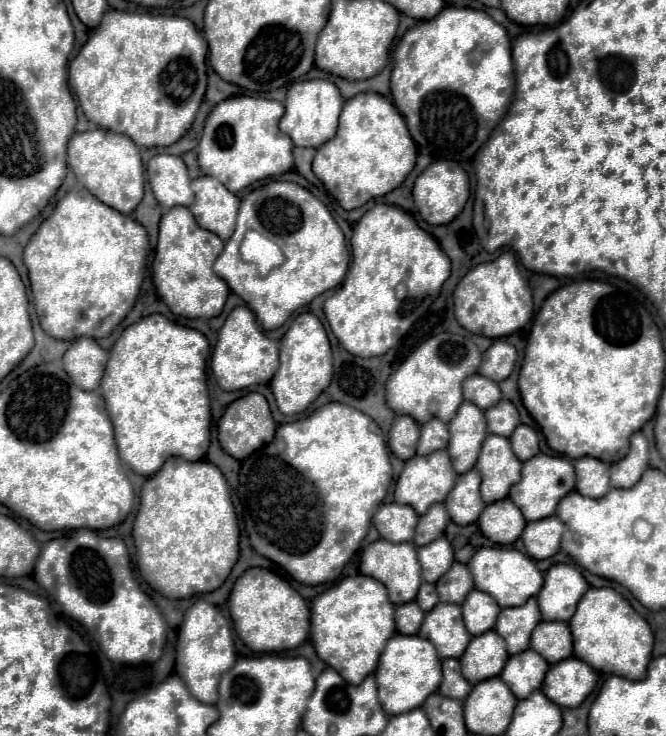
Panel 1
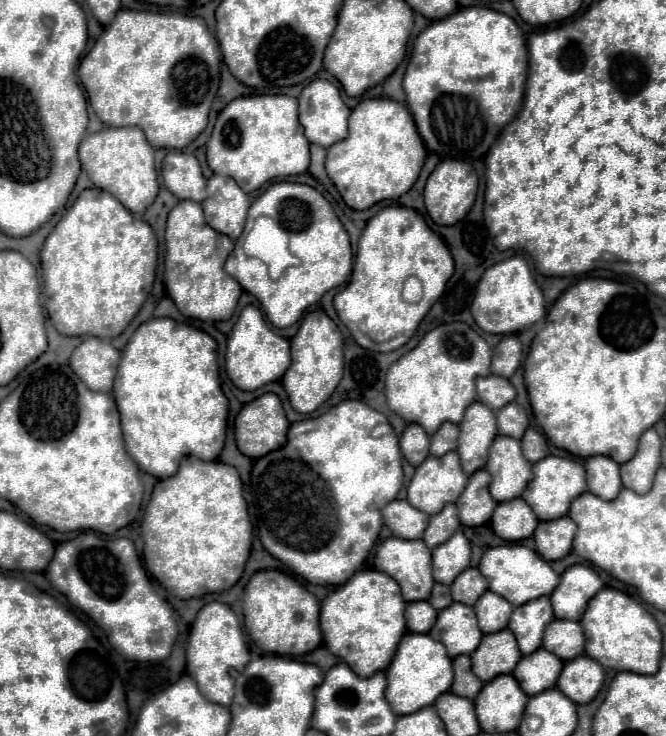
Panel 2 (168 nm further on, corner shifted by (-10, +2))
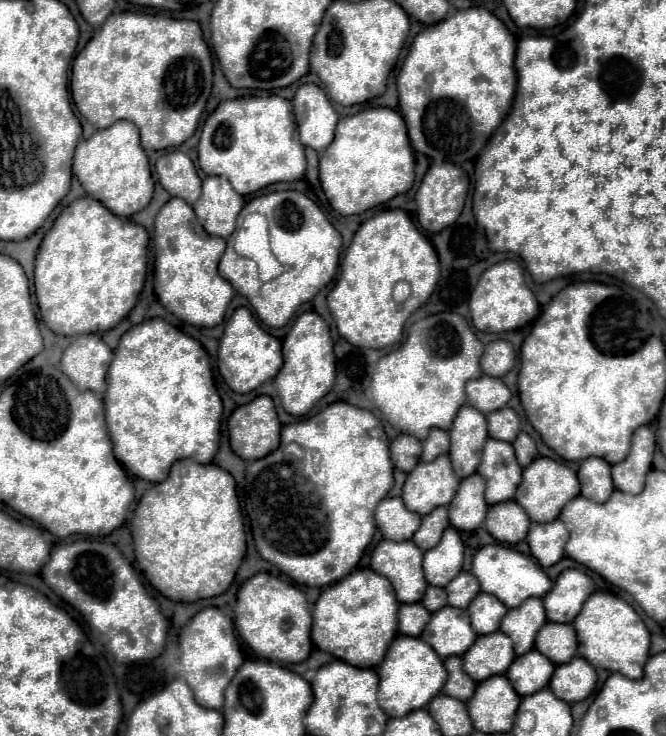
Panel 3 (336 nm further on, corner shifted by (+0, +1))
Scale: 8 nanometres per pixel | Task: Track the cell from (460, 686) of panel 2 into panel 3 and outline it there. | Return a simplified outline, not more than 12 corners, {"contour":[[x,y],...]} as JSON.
{"contour":[[446,658],[442,692],[470,700],[476,682],[464,674],[462,658]]}

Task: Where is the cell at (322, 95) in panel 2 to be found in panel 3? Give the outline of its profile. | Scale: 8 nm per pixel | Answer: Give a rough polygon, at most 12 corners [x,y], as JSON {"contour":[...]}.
{"contour":[[304,84],[294,96],[300,142],[322,152],[339,114],[326,92]]}

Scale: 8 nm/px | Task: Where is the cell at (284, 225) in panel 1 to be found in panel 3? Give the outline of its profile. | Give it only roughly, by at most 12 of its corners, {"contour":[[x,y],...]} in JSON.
{"contour":[[302,192],[252,198],[286,272],[262,282],[232,236],[218,272],[284,326],[332,282],[342,236]]}

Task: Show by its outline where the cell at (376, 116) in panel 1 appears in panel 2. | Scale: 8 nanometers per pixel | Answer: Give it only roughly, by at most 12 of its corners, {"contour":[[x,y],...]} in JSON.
{"contour":[[364,99],[326,173],[352,209],[406,193],[426,147],[404,103]]}

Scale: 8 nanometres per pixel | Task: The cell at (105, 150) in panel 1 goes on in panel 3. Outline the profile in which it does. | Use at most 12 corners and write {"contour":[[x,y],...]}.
{"contour":[[136,124],[76,146],[72,172],[120,218],[154,194]]}

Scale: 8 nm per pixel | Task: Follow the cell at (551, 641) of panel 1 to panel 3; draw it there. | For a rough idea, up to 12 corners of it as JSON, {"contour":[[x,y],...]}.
{"contour":[[546,622],[536,650],[554,664],[576,656],[576,632],[570,624]]}

